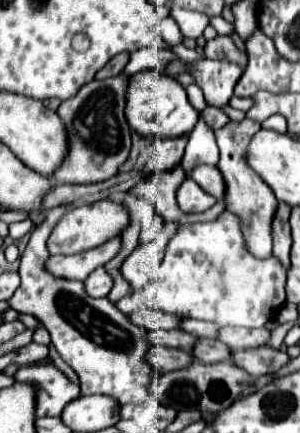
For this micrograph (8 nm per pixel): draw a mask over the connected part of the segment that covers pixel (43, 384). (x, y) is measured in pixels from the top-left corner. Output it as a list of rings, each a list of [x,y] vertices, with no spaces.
[[[26,363],[20,365],[16,375],[16,381],[30,381],[38,387],[38,417],[60,417],[62,409],[80,395],[78,385],[74,385],[60,369],[54,365],[36,365]]]

